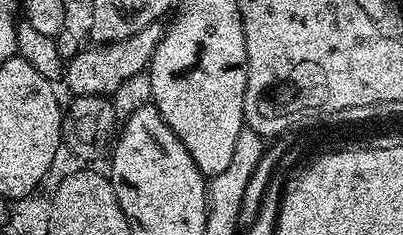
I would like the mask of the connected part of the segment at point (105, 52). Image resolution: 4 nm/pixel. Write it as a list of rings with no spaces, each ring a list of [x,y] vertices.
[[[156,21],[148,26],[136,29],[128,38],[120,42],[111,42],[108,46],[91,46],[77,56],[73,56],[65,66],[65,83],[72,90],[72,95],[98,94],[113,96],[125,80],[134,74],[142,74],[150,67],[157,44],[163,38],[165,26],[162,21]]]

